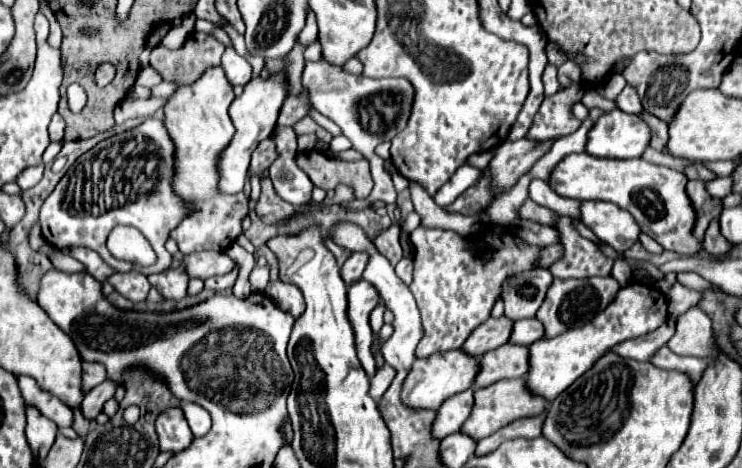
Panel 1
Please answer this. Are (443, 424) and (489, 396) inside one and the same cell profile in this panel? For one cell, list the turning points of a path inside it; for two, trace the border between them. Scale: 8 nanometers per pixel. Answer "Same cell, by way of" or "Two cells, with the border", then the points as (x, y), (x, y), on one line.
Two cells, with the border (460, 432), (462, 425), (466, 422), (466, 419), (468, 419), (470, 413), (472, 412), (472, 407), (474, 404), (473, 392)

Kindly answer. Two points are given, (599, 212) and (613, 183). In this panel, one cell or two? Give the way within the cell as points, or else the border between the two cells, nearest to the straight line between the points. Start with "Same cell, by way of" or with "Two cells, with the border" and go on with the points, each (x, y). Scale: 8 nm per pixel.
Two cells, with the border (580, 202), (594, 200), (615, 203), (634, 217), (635, 222), (641, 227), (641, 231)

